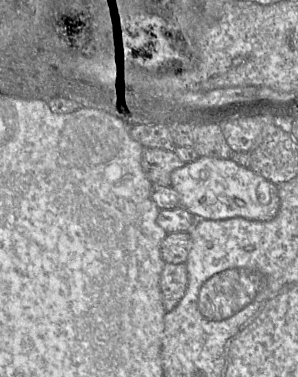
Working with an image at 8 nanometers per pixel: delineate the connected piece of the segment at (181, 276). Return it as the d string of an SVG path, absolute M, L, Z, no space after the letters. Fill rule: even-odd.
M165 263L160 286L163 299L163 307L166 312L171 311L184 296L188 283L188 270L186 263Z

